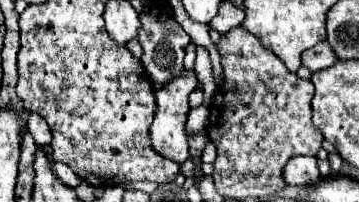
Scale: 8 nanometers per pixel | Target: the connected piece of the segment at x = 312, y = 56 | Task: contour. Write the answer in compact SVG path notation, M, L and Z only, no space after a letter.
M327 41L317 43L317 47L311 47L309 51L305 51L305 55L301 55L301 63L309 69L309 71L319 71L325 69L333 63L337 63L337 55L335 51L329 47Z

